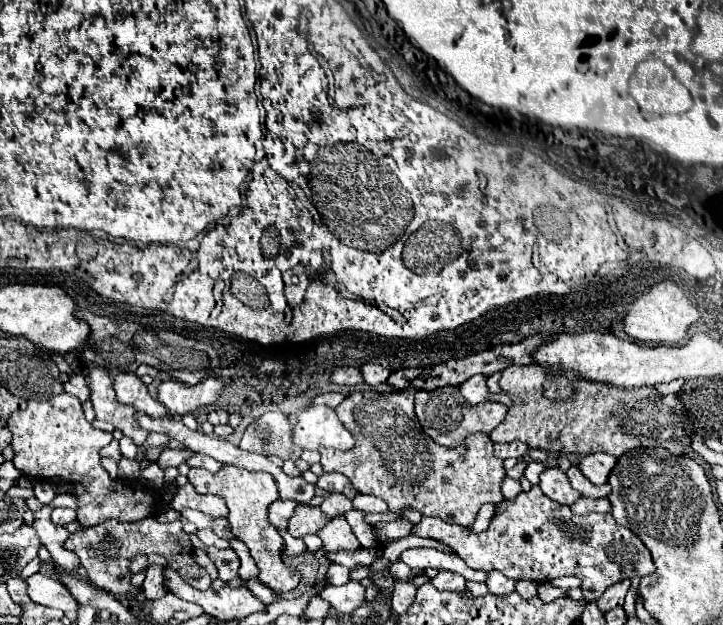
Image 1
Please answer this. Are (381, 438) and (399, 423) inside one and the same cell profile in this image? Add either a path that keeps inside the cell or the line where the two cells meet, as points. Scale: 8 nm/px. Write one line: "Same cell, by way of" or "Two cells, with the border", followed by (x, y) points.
Same cell, by way of (393, 436)

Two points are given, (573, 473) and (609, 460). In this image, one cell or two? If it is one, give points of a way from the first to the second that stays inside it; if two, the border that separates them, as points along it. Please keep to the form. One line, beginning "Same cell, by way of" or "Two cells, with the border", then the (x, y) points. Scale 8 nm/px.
Two cells, with the border (577, 465), (581, 473), (596, 486), (603, 486), (608, 482)

